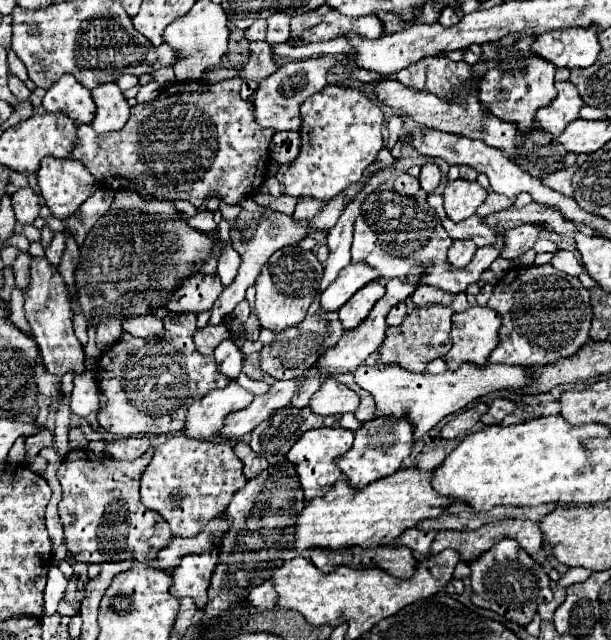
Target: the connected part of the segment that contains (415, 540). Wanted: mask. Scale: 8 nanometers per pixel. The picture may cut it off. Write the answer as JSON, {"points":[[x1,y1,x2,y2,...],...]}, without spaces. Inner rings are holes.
{"points":[[408,529,408,531,404,531,396,541,394,541,394,545,398,545,398,547,408,547,408,549,412,549,412,551,416,551,416,553,428,553,430,551,430,543,434,541,434,537,436,537,436,533,434,531,420,531,420,529]]}

